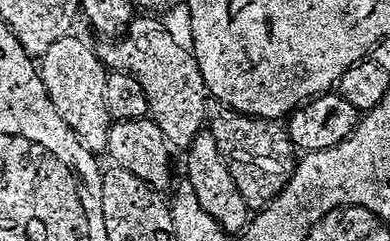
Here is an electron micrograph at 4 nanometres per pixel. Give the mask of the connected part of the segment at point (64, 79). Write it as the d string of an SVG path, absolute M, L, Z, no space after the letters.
M68 34L60 37L59 40L55 40L54 44L51 44L51 47L47 48L47 52L40 55L39 73L44 86L49 89L49 97L55 104L59 116L63 116L65 123L73 129L75 136L83 144L83 148L87 148L97 156L105 150L111 125L107 104L105 104L105 86L109 72L94 50L83 39L75 35Z

